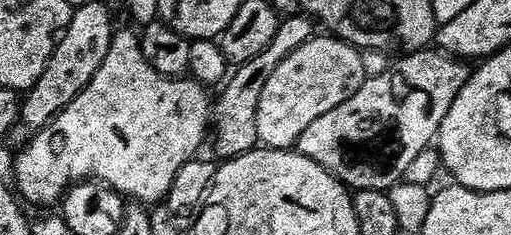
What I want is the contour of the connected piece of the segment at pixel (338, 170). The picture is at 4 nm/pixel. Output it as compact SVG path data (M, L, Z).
M442 49L431 50L400 54L400 59L396 63L394 60L383 72L366 76L357 93L341 101L337 109L321 113L321 117L316 117L305 133L301 133L297 144L299 154L317 161L317 165L355 191L377 189L390 192L391 186L406 176L406 169L412 164L413 157L432 146L439 134L441 121L445 121L445 113L449 113L449 105L453 105L469 74L468 64L464 60Z

